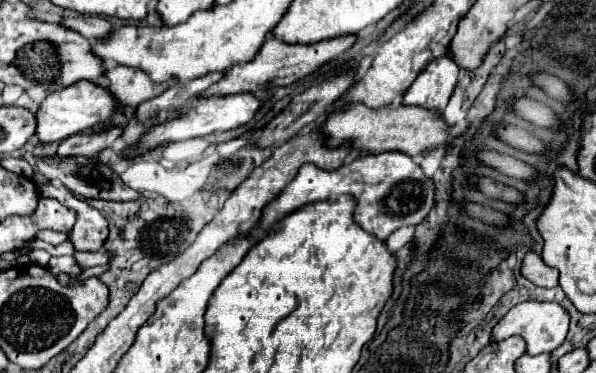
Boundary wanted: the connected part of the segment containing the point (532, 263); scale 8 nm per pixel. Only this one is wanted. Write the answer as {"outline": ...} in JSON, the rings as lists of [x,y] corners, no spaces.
{"outline":[[[526,253],[524,261],[522,261],[522,269],[520,273],[532,281],[534,285],[538,287],[556,287],[558,285],[558,271],[556,269],[550,269],[540,255],[536,253]]]}

